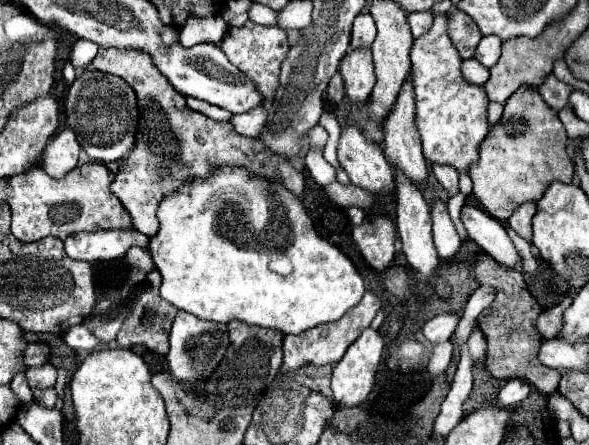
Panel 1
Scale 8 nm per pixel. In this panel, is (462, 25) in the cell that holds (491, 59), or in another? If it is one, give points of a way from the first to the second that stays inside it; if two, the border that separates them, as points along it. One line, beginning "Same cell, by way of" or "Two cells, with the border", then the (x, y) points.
Two cells, with the border (474, 57), (475, 50), (477, 49), (477, 46), (479, 45), (481, 38), (484, 37)

